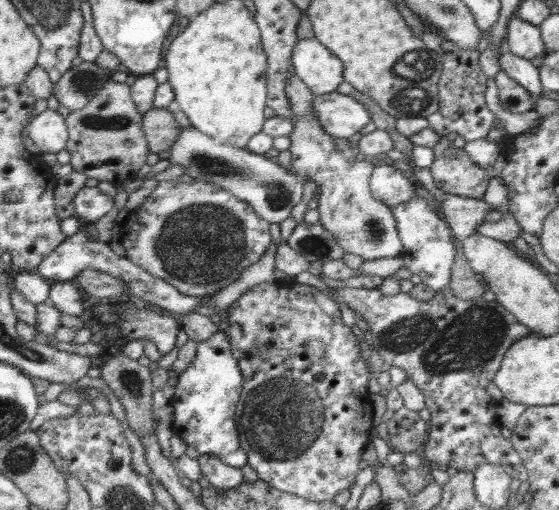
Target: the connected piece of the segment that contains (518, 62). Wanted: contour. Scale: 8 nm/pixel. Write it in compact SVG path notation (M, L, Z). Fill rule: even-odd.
M509 53L501 54L499 65L511 79L514 79L521 87L525 87L531 93L532 107L543 97L543 86L540 80L539 68L531 64L530 60L523 59Z

